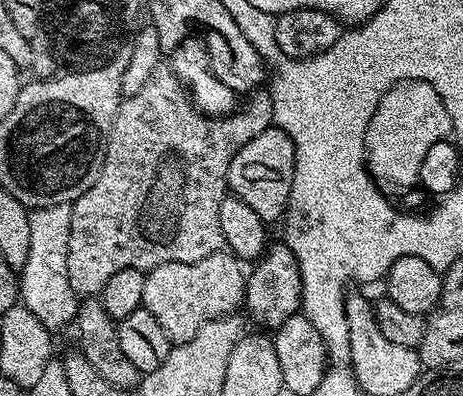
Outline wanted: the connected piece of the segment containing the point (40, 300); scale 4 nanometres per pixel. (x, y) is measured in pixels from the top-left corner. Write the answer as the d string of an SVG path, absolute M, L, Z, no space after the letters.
M52 205L30 212L31 249L27 251L27 263L19 270L21 283L20 304L35 315L38 326L61 329L74 324L79 294L71 287L67 275L67 243L71 231L72 208L69 205Z

